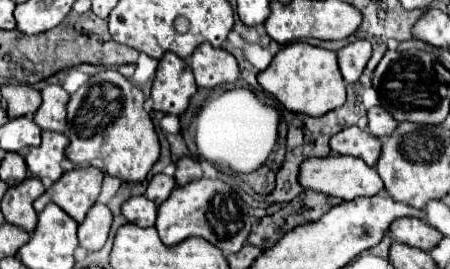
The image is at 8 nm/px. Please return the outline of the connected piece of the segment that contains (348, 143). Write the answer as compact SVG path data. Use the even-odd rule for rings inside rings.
M350 126L350 128L344 128L342 132L332 136L330 148L334 154L358 156L368 166L374 166L378 162L382 142L376 136L372 136L370 132L360 130L358 126Z

